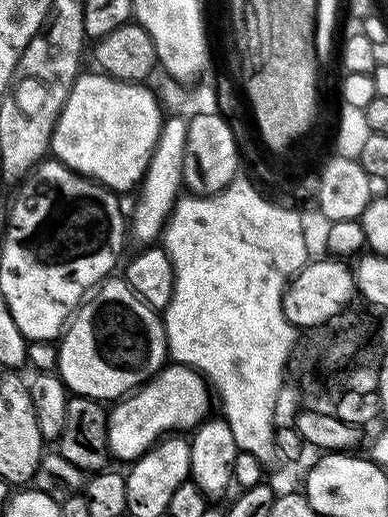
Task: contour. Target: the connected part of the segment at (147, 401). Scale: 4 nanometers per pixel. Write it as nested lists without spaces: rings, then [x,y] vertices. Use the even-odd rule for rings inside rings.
[[[167,364],[153,381],[119,400],[109,410],[105,440],[110,441],[111,451],[120,460],[133,463],[167,435],[175,431],[186,431],[182,429],[197,429],[211,416],[210,397],[212,401],[211,386],[202,374],[186,365]]]

